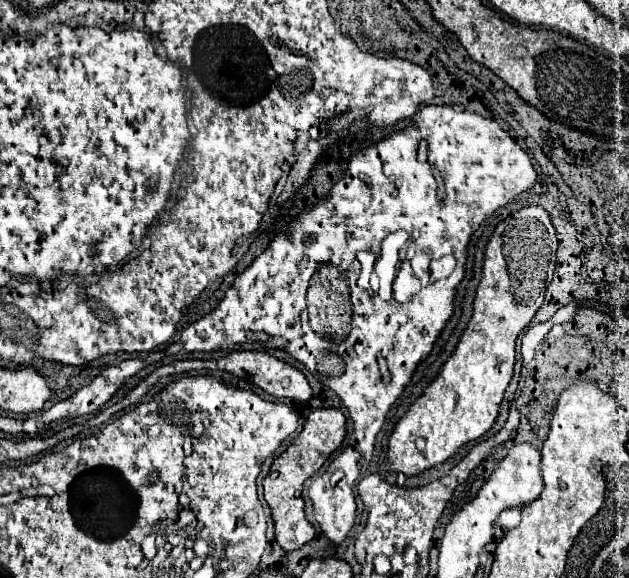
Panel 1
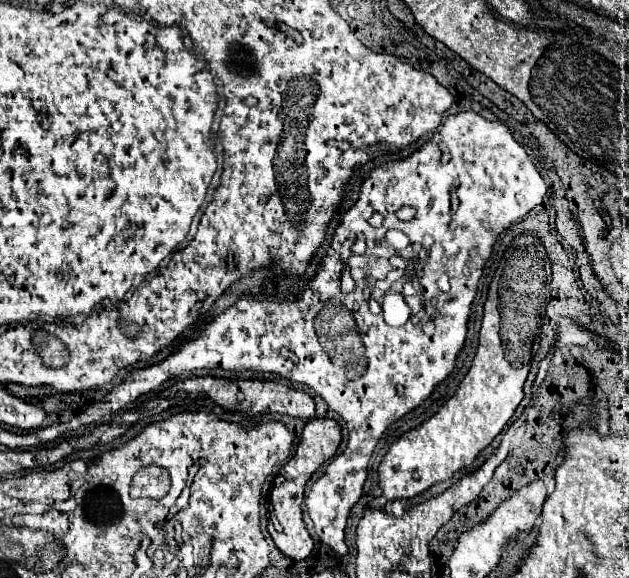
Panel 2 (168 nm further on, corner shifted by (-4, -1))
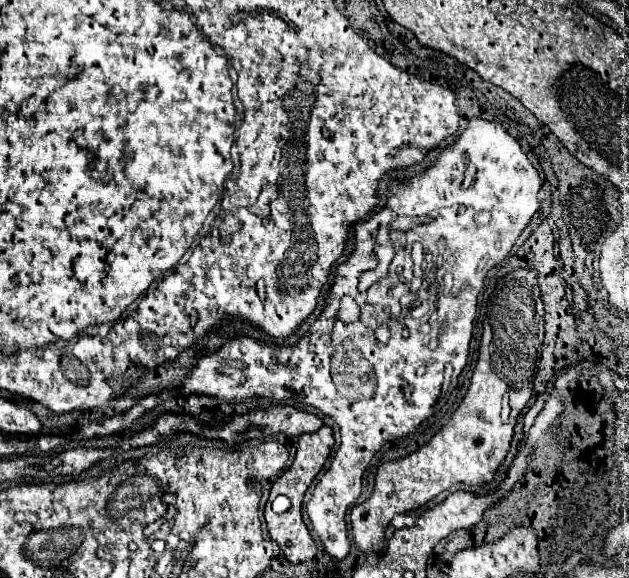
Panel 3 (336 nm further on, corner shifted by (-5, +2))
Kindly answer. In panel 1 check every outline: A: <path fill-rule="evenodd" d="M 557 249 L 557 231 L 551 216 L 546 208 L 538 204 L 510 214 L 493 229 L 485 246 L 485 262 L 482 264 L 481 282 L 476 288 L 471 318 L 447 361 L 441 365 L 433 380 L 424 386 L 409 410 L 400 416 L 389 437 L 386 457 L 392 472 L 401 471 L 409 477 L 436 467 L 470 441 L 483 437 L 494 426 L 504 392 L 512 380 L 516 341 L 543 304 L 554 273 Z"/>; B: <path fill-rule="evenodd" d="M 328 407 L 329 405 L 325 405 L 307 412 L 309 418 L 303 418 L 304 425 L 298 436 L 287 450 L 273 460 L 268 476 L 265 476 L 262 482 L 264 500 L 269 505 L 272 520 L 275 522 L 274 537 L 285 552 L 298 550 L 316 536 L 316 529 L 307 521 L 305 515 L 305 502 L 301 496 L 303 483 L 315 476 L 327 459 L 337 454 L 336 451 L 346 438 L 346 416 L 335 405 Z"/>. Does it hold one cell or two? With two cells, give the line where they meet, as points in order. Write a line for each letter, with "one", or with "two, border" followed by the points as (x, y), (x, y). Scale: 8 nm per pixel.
A: one
B: one

